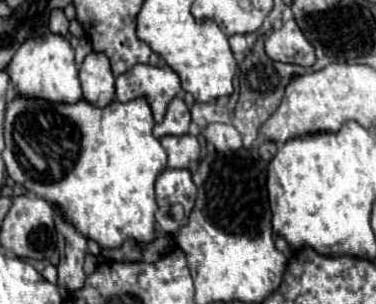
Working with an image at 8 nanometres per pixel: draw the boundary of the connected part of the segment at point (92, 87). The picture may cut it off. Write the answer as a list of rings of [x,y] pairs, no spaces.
[[[90,52],[84,58],[78,76],[84,100],[92,100],[96,108],[104,108],[104,104],[114,100],[114,76],[110,70],[110,60],[104,54]]]

